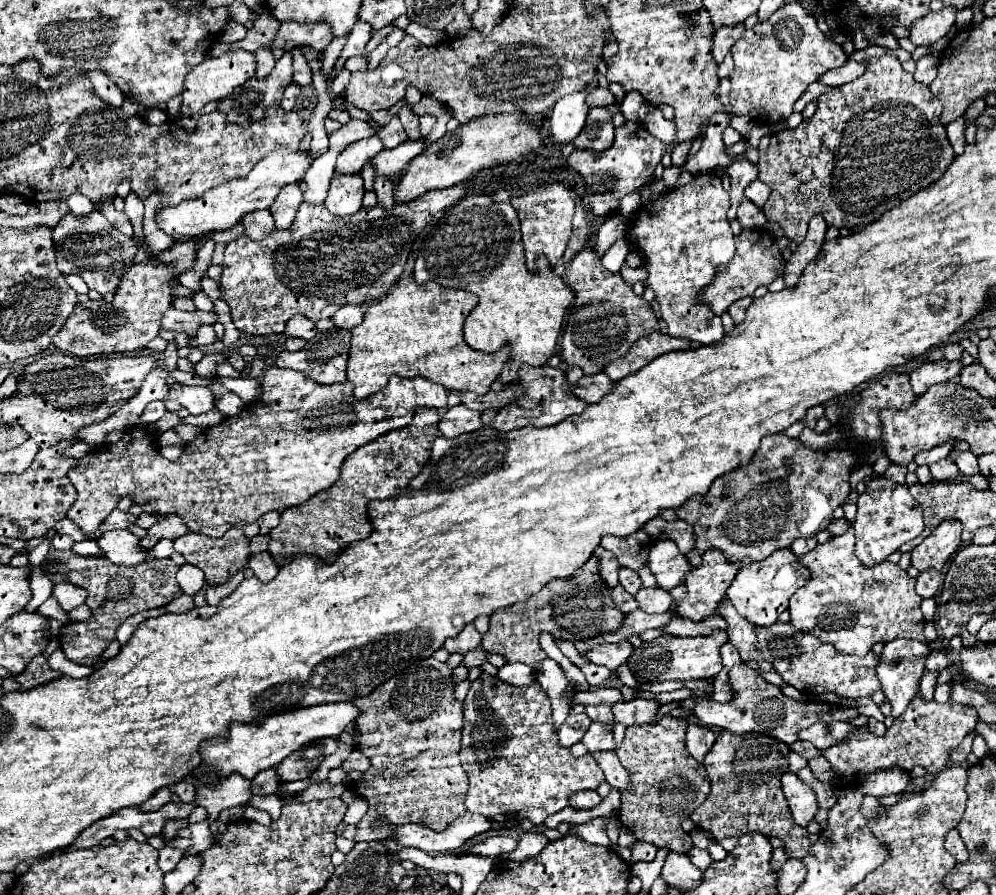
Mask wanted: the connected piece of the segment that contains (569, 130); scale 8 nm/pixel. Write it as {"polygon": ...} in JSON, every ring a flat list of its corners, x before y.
{"polygon":[[576,91,572,95,562,97,550,115,550,131,554,141,564,143,572,141,584,127,586,115,588,115,588,103,586,103,588,91]]}

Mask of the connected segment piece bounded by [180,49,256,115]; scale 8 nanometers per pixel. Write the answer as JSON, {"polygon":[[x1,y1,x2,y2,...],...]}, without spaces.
{"polygon":[[238,49,238,51,226,51,218,57,206,57,206,61,202,61,196,69,192,69,192,73,188,73,184,81,184,93,182,93,184,103,180,107,180,113,182,115,198,113,206,103,228,97,238,85,244,85,254,75,256,75,256,57,250,51]]}

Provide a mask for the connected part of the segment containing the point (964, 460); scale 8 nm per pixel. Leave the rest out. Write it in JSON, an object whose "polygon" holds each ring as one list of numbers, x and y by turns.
{"polygon":[[970,451,958,453,956,459,954,459,954,463,958,465,960,473,964,473,964,475,974,475,974,473,978,473,978,461,976,461,976,455,970,453]]}

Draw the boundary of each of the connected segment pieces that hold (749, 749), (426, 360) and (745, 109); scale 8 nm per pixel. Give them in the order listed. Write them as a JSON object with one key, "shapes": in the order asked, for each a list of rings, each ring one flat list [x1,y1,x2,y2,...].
{"shapes":[[[720,731,714,747,704,757,704,767,712,789,708,799,690,815,694,825,712,833,712,837,726,851,734,849,740,835,756,831,766,836,780,837,786,843,790,857,804,857,810,849,808,831,794,823,780,787,780,777,788,771,788,753,788,745,762,733,736,735,730,731]],[[414,277,400,279,392,291,370,305,364,313,362,325,352,329,352,345,350,345,350,359,348,359,348,381,354,383,354,397,366,399,372,393,378,393,388,383,390,375,398,377,426,377,434,383,440,383,448,391,474,391,484,395,490,391,492,383,498,379,504,363,510,357,508,345,500,349,500,353,476,353,464,341,462,327,464,319,477,305,478,297,469,291,446,289,436,281,428,281,418,285]],[[790,1,774,11,766,21,758,21,732,47,734,71,730,75,730,105,736,115,748,115,758,125,780,123,792,115,792,105,806,87,830,69,848,61,844,49,818,29,816,19,800,1]]]}

